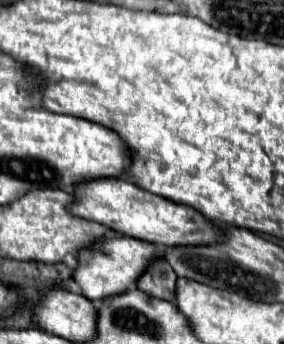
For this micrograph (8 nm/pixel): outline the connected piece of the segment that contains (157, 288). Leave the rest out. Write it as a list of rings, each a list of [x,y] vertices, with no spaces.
[[[164,258],[152,260],[152,264],[148,266],[148,270],[142,272],[142,276],[138,278],[136,286],[144,292],[148,292],[150,296],[162,298],[162,300],[170,300],[174,296],[174,284],[176,284],[176,272],[170,268],[170,264]]]

